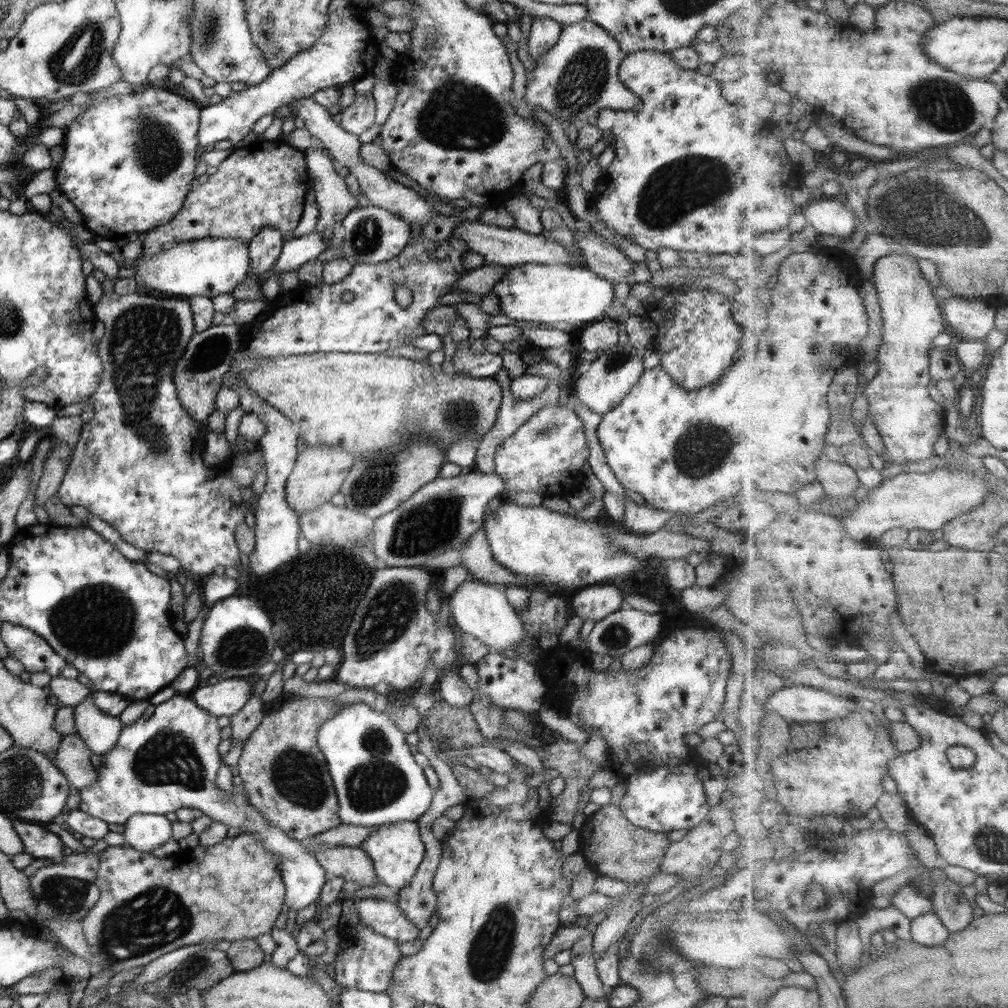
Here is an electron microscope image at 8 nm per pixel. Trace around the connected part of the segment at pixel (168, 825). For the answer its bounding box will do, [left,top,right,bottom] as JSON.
[124,814,172,853]

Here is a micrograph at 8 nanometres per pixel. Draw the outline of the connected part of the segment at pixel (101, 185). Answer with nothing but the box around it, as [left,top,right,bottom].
[55,85,201,239]

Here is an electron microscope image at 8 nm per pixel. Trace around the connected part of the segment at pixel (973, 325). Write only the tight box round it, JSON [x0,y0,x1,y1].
[945,297,997,341]

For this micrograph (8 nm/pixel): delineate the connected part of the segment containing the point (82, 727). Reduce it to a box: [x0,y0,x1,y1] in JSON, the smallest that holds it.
[74,696,122,755]

